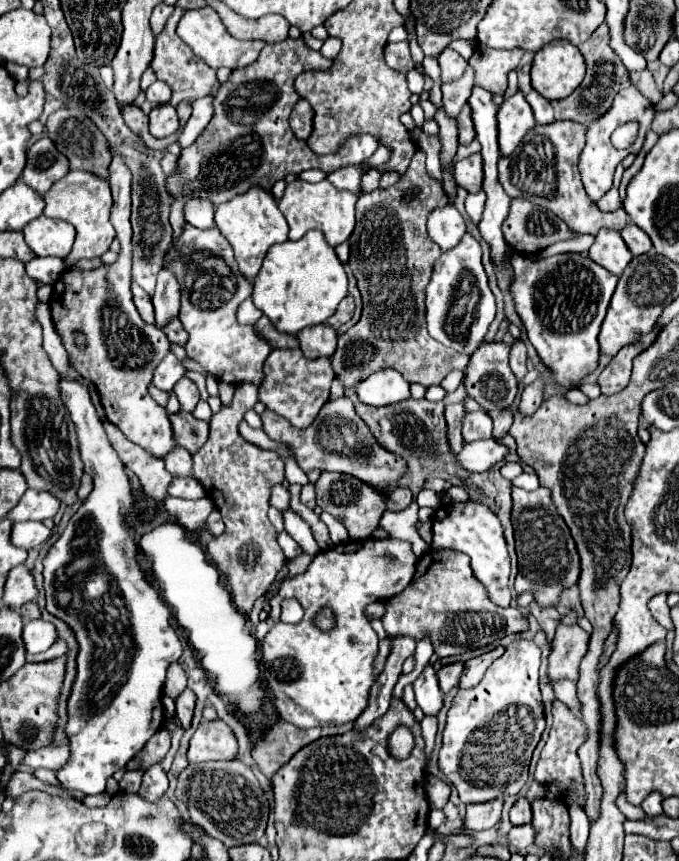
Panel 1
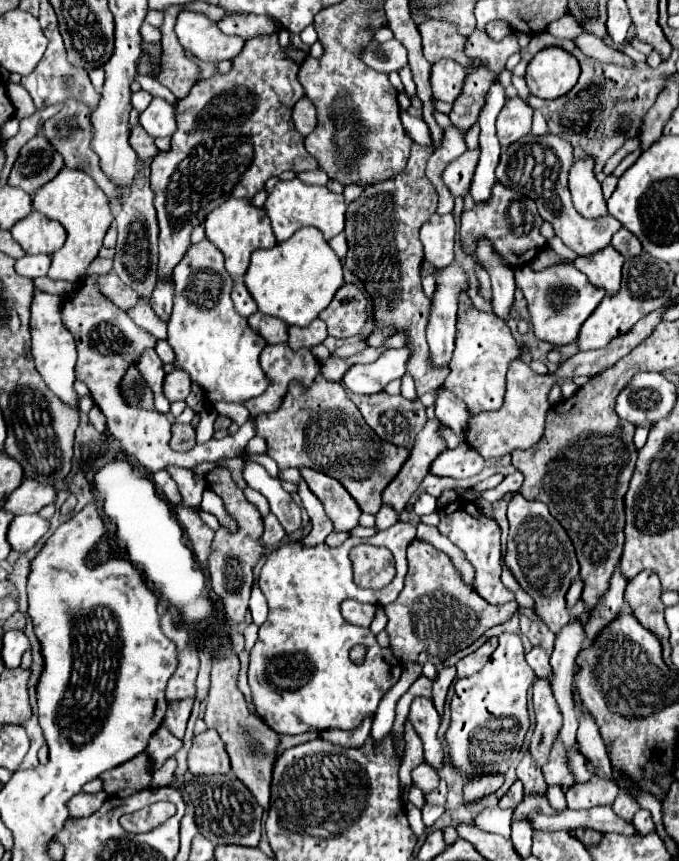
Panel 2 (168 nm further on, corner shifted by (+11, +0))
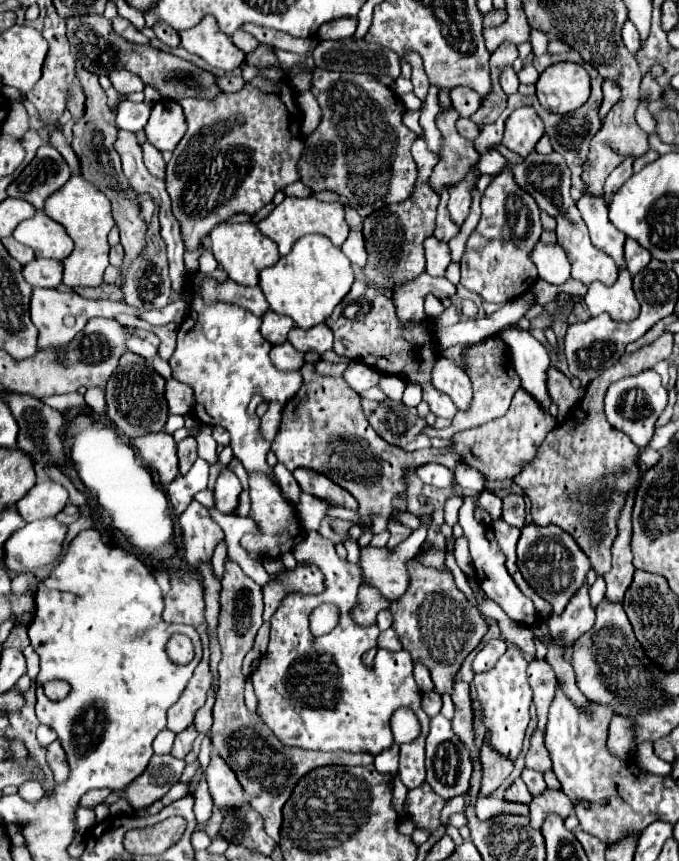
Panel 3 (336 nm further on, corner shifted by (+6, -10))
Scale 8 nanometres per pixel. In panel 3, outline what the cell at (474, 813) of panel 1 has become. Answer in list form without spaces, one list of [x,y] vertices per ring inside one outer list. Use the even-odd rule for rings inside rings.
[[[484,740],[482,752],[480,752],[480,764],[482,764],[482,786],[480,786],[480,796],[490,796],[500,784],[510,776],[512,772],[512,762],[494,752],[488,742]]]

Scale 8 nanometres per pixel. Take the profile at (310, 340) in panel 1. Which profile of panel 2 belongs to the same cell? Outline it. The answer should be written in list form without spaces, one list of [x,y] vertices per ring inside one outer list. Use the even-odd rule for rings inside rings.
[[[321,318],[313,320],[309,326],[291,326],[289,328],[289,340],[287,344],[295,350],[299,348],[311,348],[311,346],[317,346],[321,344],[325,338],[327,338],[327,326],[323,324]]]

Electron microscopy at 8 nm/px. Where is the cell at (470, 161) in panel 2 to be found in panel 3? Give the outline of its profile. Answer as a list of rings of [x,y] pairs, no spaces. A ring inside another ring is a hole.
[[[476,164],[470,166],[468,174],[464,176],[462,182],[458,182],[456,186],[450,186],[448,188],[448,194],[450,194],[450,202],[448,202],[448,210],[450,210],[450,216],[452,220],[462,226],[462,222],[466,220],[468,212],[470,212],[470,204],[472,204],[472,190],[476,188],[476,182],[478,182],[480,174],[476,174]]]

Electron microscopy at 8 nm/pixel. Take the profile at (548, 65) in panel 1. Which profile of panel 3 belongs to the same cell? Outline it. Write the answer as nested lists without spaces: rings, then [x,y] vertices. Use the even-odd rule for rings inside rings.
[[[556,62],[540,74],[536,96],[550,112],[576,110],[590,96],[588,72],[574,62]]]

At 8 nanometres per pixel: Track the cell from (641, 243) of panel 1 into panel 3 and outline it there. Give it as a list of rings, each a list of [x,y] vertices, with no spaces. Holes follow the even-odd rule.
[[[626,238],[626,244],[624,244],[624,260],[626,260],[628,272],[634,276],[634,274],[638,274],[642,268],[646,268],[646,264],[650,262],[650,254],[648,254],[648,250],[644,250],[636,240]]]

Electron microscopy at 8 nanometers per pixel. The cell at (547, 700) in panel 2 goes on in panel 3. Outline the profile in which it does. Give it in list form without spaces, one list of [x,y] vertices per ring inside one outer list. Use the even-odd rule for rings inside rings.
[[[532,660],[528,666],[528,682],[534,690],[534,706],[538,712],[538,730],[546,730],[548,708],[556,694],[556,676],[546,660]]]

